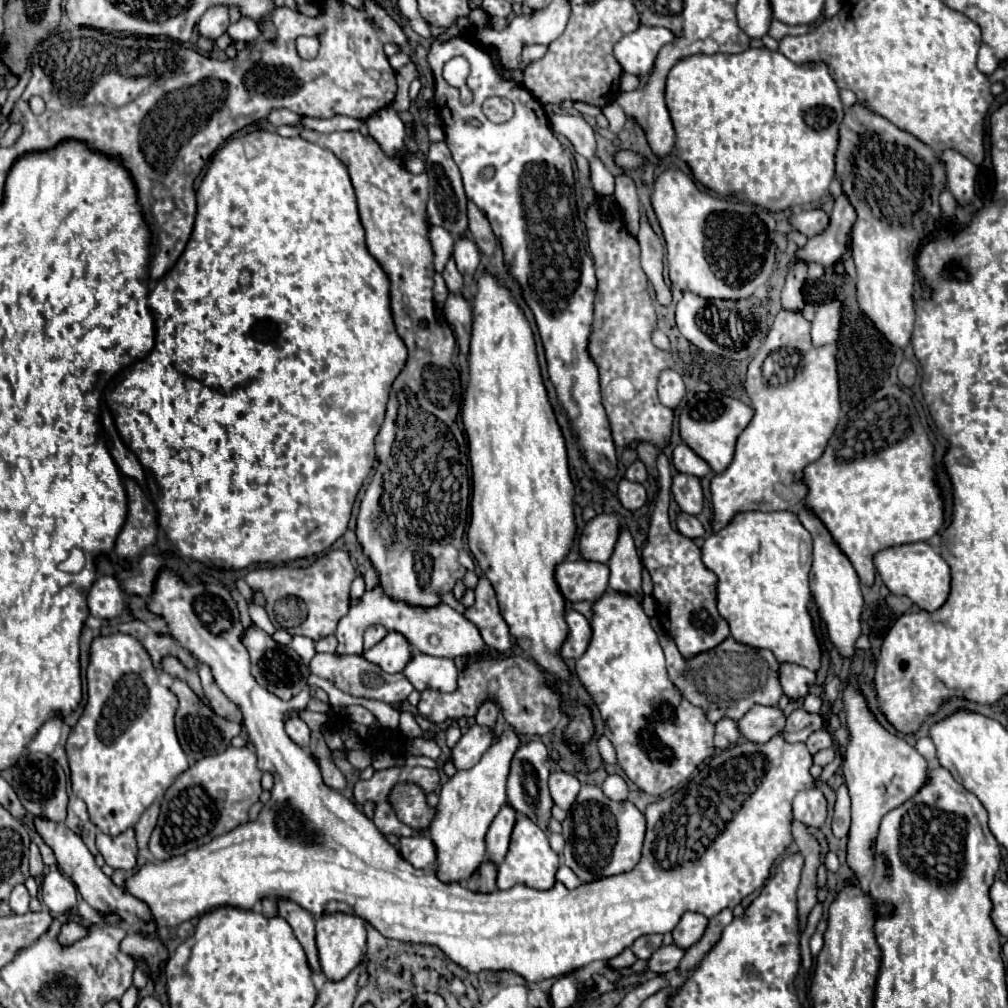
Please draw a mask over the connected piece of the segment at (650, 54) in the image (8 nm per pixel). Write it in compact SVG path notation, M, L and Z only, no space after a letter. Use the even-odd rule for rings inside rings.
M639 26L635 32L625 34L615 44L615 58L621 64L623 72L645 76L651 72L661 46L671 42L673 38L675 36L667 28Z

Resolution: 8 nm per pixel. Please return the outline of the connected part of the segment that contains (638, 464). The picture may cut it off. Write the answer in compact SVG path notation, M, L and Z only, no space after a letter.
M635 460L627 472L625 472L625 478L631 480L631 482L645 482L647 480L647 470L645 470L645 464L641 460Z

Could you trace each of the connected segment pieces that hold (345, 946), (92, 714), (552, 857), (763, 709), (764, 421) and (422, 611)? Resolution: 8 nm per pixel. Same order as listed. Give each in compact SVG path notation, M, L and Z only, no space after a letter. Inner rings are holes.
M349 914L321 916L317 920L317 950L319 950L321 972L325 974L325 978L333 982L345 978L353 968L359 966L359 962L365 956L365 922Z
M117 632L117 634L109 634L109 636L97 636L97 638L93 640L93 644L91 644L91 654L89 654L89 668L87 668L87 692L89 692L89 698L87 698L85 710L83 710L83 714L81 714L77 726L73 728L73 732L71 732L69 740L67 740L65 750L67 750L67 758L69 758L69 768L71 768L71 788L73 788L73 794L79 796L79 798L87 804L91 822L93 822L95 826L99 826L101 832L105 832L105 834L109 834L109 836L117 836L117 834L125 832L127 828L135 826L137 820L141 818L141 814L143 814L155 800L159 800L159 798L165 794L165 790L173 784L173 780L175 780L181 772L187 770L187 758L185 758L185 754L183 754L183 750L181 750L181 746L179 746L179 742L177 742L175 722L173 722L175 710L177 710L177 696L175 696L169 688L161 686L157 678L159 678L159 676L157 676L157 670L155 670L155 666L153 666L153 660L151 660L147 648L145 648L137 638L133 638L133 636L129 636L129 634Z
M519 816L511 834L509 852L497 870L497 886L501 890L507 890L515 884L525 884L535 890L551 890L555 884L557 868L559 868L559 856L551 850L547 834L539 826L535 826L529 818Z
M753 706L741 720L737 730L749 742L765 744L769 738L779 734L785 726L785 716L777 706Z
M779 310L775 322L767 334L757 356L751 360L745 380L745 392L751 398L753 406L753 420L741 432L735 446L735 456L729 468L721 474L715 474L711 480L711 502L713 502L713 518L711 530L723 530L739 512L749 510L793 510L797 508L807 488L799 484L803 476L803 468L821 458L827 440L833 436L833 430L839 420L839 378L837 378L837 360L835 360L835 346L821 346L815 348L809 336L811 324L793 310Z
M375 586L371 592L365 592L361 596L361 602L357 606L351 606L345 618L337 624L337 654L339 656L349 656L349 654L361 654L363 652L363 632L373 626L381 624L389 632L399 632L405 636L405 640L411 644L413 650L429 654L429 656L445 656L445 658L459 658L459 656L481 656L485 652L485 642L463 614L455 612L447 604L439 604L437 608L411 608L403 602L393 602L383 594L379 586Z

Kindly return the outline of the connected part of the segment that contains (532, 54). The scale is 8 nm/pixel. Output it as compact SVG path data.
M527 45L524 47L521 58L521 68L525 68L525 64L529 64L529 62L533 62L533 60L539 60L543 54L547 52L547 46L545 45Z

